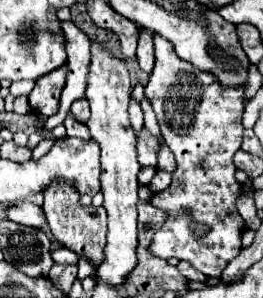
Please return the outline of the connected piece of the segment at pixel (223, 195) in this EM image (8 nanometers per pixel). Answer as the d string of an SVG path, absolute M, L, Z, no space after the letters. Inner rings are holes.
M155 34L155 68L145 86L145 96L157 114L161 134L167 146L171 148L171 152L175 154L175 162L177 162L171 186L151 196L153 206L171 212L171 220L165 222L163 228L155 232L155 238L151 242L151 254L155 254L157 258L165 258L165 260L167 258L189 260L199 272L207 276L221 276L223 268L239 254L241 234L245 230L245 220L237 212L237 200L241 198L243 186L235 178L237 168L233 164L233 154L241 148L243 130L245 130L241 124L243 90L223 88L215 76L201 72L189 62L181 60L175 54L171 42ZM185 210L191 210L191 214L187 216ZM193 224L203 224L209 228L209 232L203 236L195 236L195 232L191 230Z

